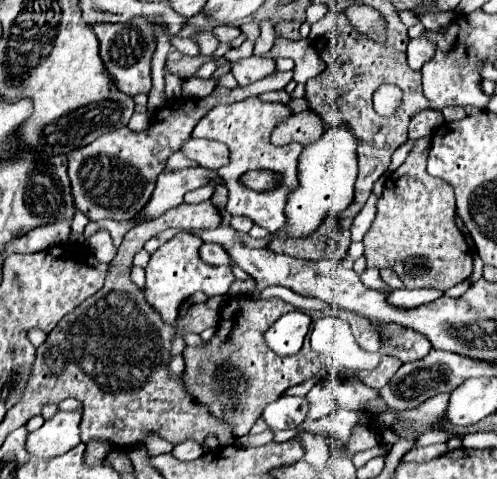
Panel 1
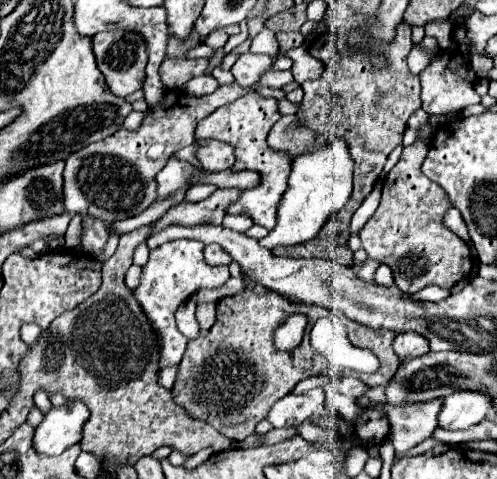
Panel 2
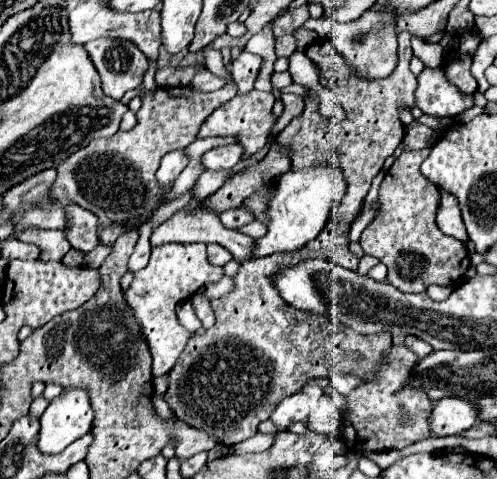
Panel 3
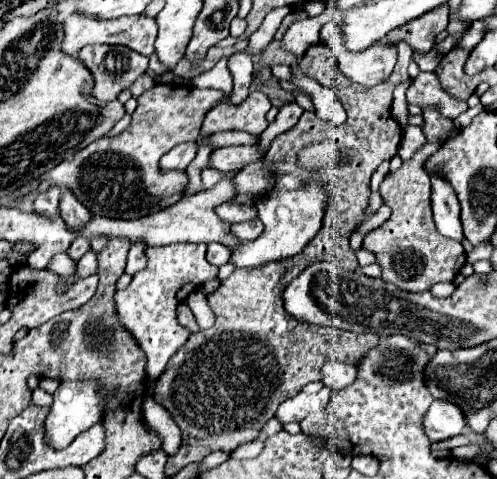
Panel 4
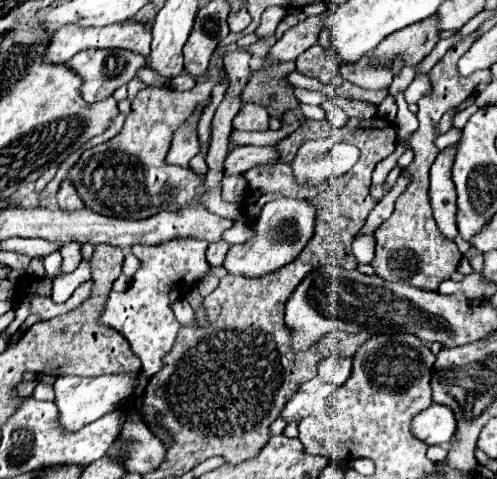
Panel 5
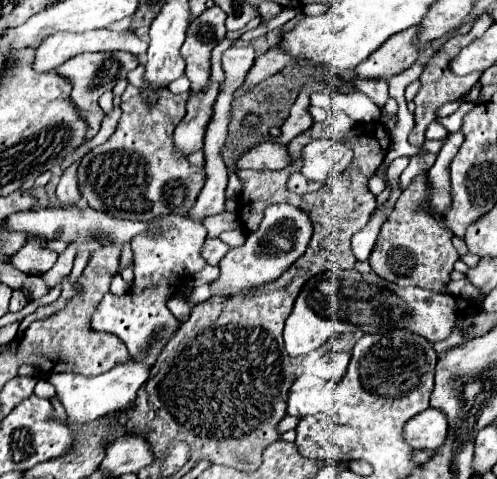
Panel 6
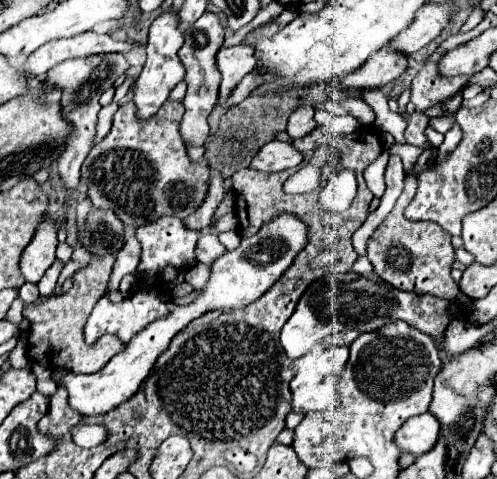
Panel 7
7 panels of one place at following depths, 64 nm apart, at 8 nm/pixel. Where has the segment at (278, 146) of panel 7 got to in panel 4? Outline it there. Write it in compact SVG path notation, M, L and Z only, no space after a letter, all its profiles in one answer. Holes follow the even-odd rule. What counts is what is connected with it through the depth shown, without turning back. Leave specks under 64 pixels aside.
M230 146L210 152L210 166L222 172L242 170L246 164L258 160L258 146Z

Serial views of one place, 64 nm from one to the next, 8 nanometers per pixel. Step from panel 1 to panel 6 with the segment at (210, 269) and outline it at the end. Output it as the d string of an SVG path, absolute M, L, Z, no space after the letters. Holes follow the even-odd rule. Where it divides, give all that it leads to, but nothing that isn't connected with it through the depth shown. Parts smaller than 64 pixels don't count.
M164 216L160 218L160 224L164 224L164 232L160 232L160 236L136 236L132 240L134 252L132 288L122 296L106 294L92 318L94 330L116 334L128 346L130 354L136 360L144 362L148 368L154 368L158 354L168 344L172 334L180 328L180 322L168 310L166 302L186 286L186 278L192 270L202 270L206 266L202 258L202 246L206 236L198 224L180 220L178 216ZM168 220L172 220L174 224L172 230L168 230ZM158 328L162 328L164 336L154 340L152 334Z

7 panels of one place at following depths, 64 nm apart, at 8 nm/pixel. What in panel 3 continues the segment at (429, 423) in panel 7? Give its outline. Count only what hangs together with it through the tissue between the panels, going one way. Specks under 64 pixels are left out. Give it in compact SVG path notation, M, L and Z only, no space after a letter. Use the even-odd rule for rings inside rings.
M448 396L436 402L430 416L430 430L436 436L452 436L472 428L478 420L480 420L480 410L476 404L464 398Z

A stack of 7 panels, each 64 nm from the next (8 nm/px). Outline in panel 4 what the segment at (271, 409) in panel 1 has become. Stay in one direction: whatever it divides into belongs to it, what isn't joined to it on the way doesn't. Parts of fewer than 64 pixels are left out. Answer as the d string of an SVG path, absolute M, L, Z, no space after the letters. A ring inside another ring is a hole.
M302 390L302 392L298 392L296 396L284 400L284 402L278 406L276 420L278 420L280 424L300 422L300 420L304 420L310 412L312 412L312 396Z

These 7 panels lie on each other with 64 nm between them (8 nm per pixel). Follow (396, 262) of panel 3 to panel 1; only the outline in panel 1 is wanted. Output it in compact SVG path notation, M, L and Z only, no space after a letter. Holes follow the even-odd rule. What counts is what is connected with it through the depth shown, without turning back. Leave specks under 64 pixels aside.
M430 140L414 142L412 154L394 170L378 200L374 224L364 236L368 268L392 268L406 288L448 290L472 274L472 254L456 226L454 188L426 172Z

